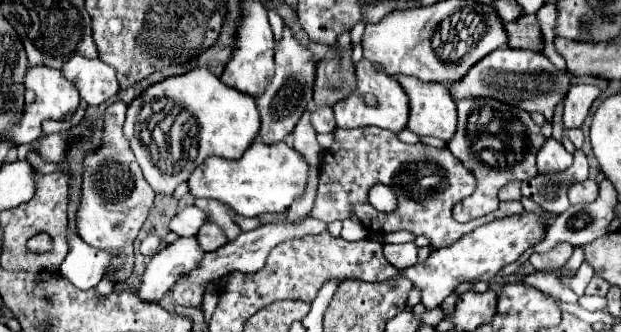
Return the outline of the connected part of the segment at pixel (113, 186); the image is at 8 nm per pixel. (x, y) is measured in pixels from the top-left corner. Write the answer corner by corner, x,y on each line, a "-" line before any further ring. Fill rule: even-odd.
123,102
111,104
105,114
105,134
103,146
85,158
83,174
83,200
77,214
79,234
89,246
111,252
111,262
105,268
105,278
111,278
113,284
123,284
133,274
133,242
153,206
155,192
145,182
141,168
133,156
129,140
123,136
127,106
-
113,272
113,274
109,274

